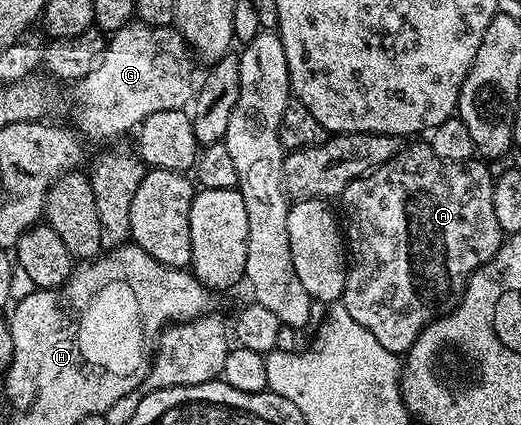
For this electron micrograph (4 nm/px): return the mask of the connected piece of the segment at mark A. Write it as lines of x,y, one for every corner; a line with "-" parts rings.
413,141
410,145
402,146
401,151
393,158
390,163
384,163
376,167
369,174
351,181
347,189
339,196
339,204
345,210
345,219
343,215
343,235
347,240
347,270
345,272
345,288
340,297
340,302
345,304
347,313
367,329
367,333
372,333
375,341
383,345
392,355
401,357
411,349
411,345
419,337
419,333
428,323
449,314
458,305
465,292
465,286
469,284
469,278
495,253
501,248
503,242
503,232
499,225
499,220
495,217
495,201
493,200
493,181
494,172
489,172
490,164
474,157
463,161
462,163
452,163
443,161
443,157
435,157
435,153
429,148
428,142

